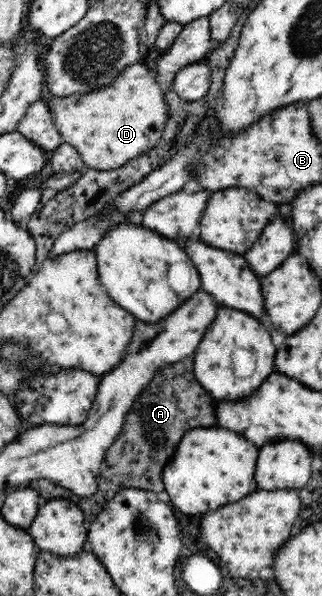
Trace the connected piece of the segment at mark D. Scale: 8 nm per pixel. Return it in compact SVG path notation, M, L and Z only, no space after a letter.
M144 59L141 65L129 65L112 86L80 96L53 97L48 107L63 140L78 150L86 168L112 171L160 143L169 119L166 91L158 82Z

